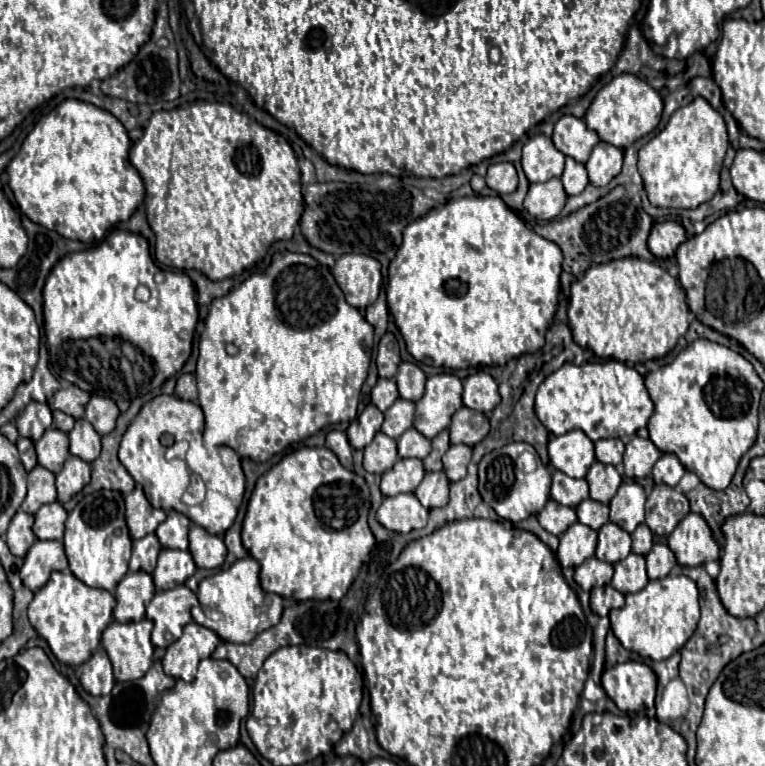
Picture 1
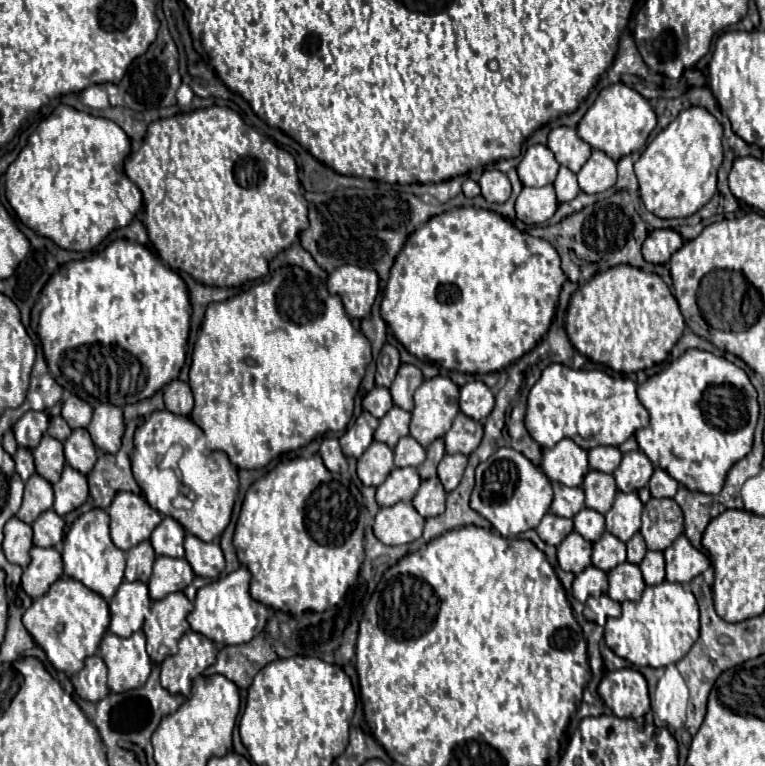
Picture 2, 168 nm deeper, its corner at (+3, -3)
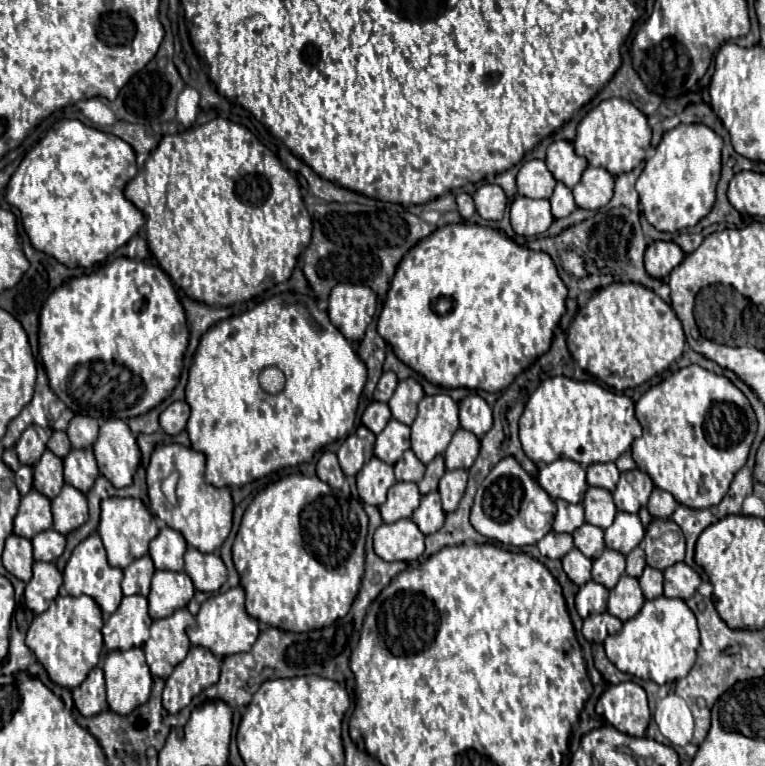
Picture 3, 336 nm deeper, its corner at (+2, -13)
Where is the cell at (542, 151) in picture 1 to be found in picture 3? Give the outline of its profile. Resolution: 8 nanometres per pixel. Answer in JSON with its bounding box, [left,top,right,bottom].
[517,160,555,198]

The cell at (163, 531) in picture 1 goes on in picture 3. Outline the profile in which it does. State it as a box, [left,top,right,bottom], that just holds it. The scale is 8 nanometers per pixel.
[149,526,185,570]

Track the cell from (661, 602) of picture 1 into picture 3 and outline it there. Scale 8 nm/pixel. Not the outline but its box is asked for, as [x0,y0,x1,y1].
[603,596,699,684]

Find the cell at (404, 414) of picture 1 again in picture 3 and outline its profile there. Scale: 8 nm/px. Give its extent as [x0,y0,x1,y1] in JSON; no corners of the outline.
[375,418,409,464]

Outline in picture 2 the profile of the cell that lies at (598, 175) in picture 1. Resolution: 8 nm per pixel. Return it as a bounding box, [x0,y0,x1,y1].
[578,150,616,194]

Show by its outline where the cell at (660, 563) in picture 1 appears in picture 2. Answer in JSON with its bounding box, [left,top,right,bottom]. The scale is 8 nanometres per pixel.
[640,550,666,586]

